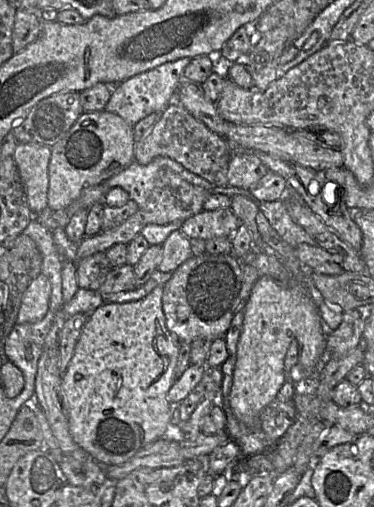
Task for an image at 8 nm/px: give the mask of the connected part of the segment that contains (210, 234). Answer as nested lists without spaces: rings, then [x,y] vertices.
[[[231,208],[203,210],[184,221],[181,232],[189,239],[200,238],[206,241],[214,238],[231,238],[239,226],[240,221]]]

